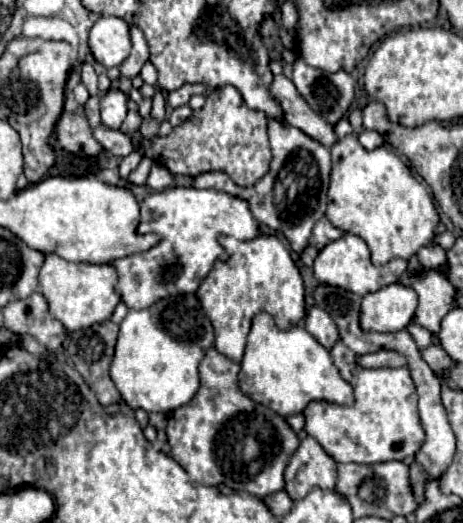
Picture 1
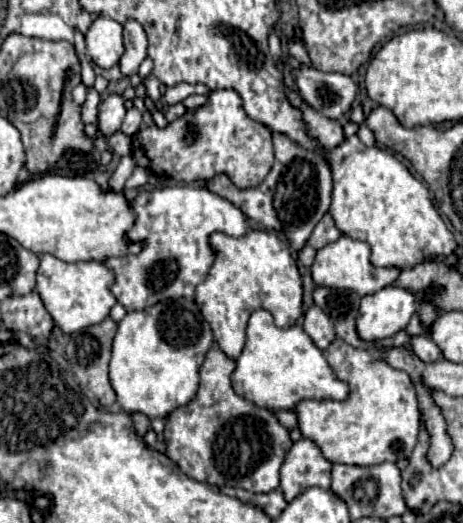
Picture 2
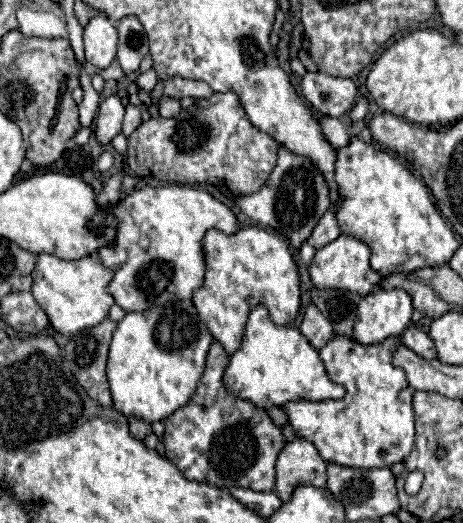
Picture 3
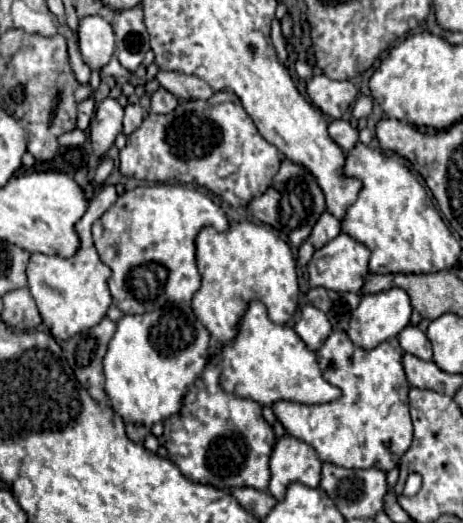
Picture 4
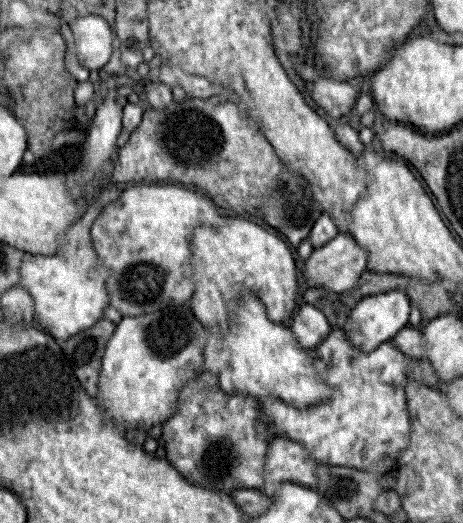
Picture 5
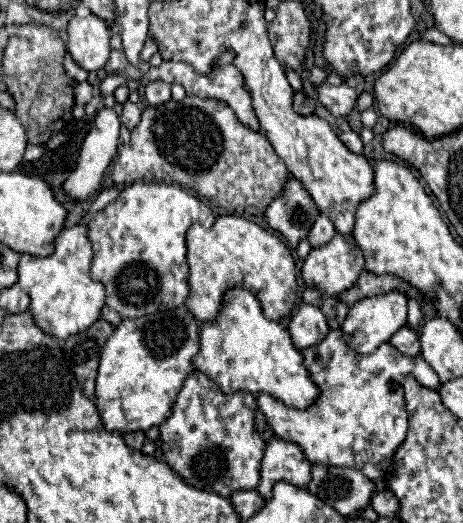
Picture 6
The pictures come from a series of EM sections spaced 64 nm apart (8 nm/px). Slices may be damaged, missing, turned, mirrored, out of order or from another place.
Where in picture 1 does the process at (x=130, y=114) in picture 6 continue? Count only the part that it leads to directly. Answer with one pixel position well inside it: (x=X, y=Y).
(x=131, y=124)

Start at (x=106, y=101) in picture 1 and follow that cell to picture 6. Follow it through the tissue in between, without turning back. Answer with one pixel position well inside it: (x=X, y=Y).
(x=97, y=152)

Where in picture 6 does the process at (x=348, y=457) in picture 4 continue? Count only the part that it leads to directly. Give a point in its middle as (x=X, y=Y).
(x=360, y=420)

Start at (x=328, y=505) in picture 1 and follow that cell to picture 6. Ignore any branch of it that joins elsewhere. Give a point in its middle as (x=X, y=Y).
(x=294, y=522)

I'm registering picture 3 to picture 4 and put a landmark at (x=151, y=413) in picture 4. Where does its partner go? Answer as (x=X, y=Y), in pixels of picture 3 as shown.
(x=151, y=413)

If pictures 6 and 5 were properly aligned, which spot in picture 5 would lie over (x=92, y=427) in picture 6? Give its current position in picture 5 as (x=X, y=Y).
(x=92, y=427)

